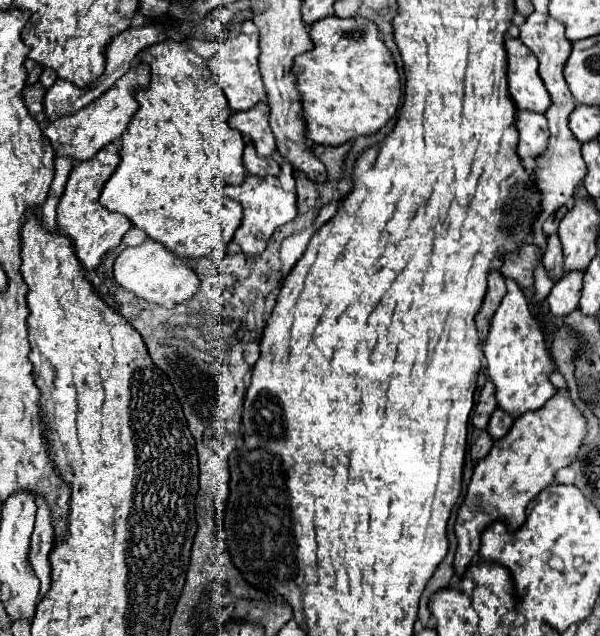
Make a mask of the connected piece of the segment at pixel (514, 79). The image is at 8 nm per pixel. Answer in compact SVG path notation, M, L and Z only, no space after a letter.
M508 38L504 42L508 54L508 92L518 110L536 110L544 114L548 110L548 92L538 76L538 60L520 38Z

